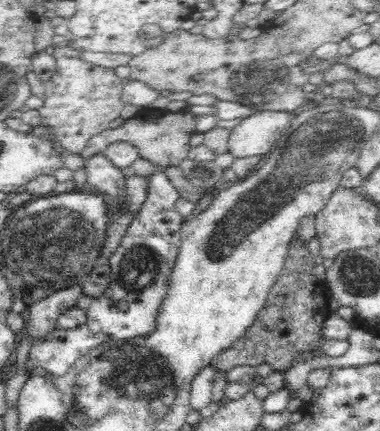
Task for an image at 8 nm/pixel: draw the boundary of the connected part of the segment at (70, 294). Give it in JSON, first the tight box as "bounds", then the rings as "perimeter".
{"bounds":[26,285,83,343],"perimeter":[[[79,285],[66,287],[62,291],[52,292],[44,299],[28,304],[26,315],[26,334],[33,343],[42,335],[52,333],[57,327],[57,319],[66,309],[76,306],[76,301],[82,297],[83,291]]]}

